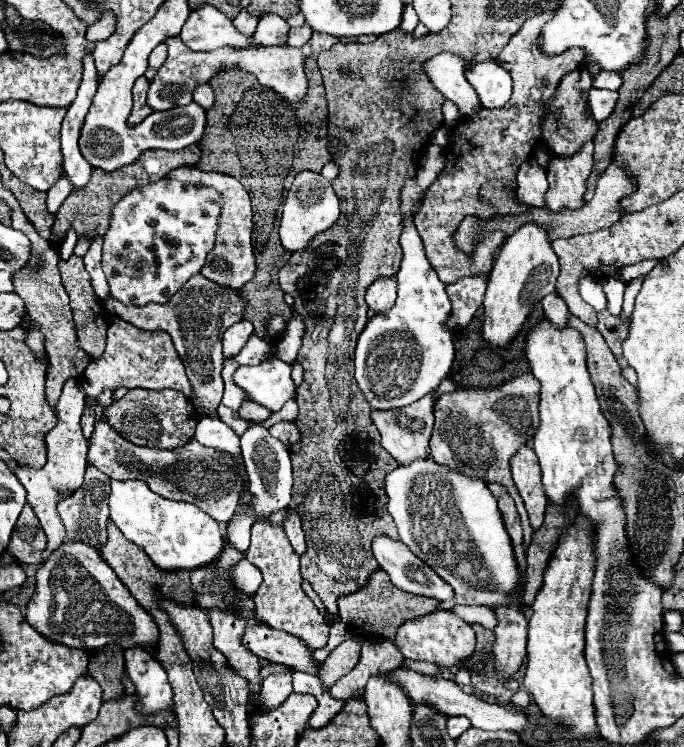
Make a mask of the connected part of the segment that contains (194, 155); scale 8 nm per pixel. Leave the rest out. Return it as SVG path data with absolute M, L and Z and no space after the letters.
M187 146L183 150L147 150L143 152L143 156L139 156L139 160L135 160L135 164L127 164L123 168L117 168L115 172L103 172L101 168L95 168L91 174L91 180L87 182L87 186L83 188L75 188L65 202L61 204L59 212L57 212L57 220L53 226L53 232L59 234L61 238L65 238L67 232L63 232L63 228L73 228L77 234L87 234L91 240L97 236L103 236L107 232L107 224L111 224L111 208L131 190L135 190L137 186L143 184L151 184L155 180L161 180L167 176L167 172L171 172L173 168L179 166L193 166L199 160L201 152L199 148Z

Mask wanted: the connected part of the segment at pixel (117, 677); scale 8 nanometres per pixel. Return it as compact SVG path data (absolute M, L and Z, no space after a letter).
M103 646L95 654L89 656L89 676L95 678L103 688L103 700L117 698L117 688L123 686L125 662L123 650L119 646Z

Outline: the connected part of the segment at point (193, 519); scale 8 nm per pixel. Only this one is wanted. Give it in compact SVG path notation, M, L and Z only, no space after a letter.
M111 480L109 508L113 524L125 538L141 546L159 570L193 570L197 566L211 564L221 554L223 536L217 520L197 506L155 494L141 480Z

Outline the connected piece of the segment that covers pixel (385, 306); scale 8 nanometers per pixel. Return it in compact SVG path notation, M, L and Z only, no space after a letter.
M379 278L367 288L367 304L373 314L383 314L395 304L397 280L395 278Z

